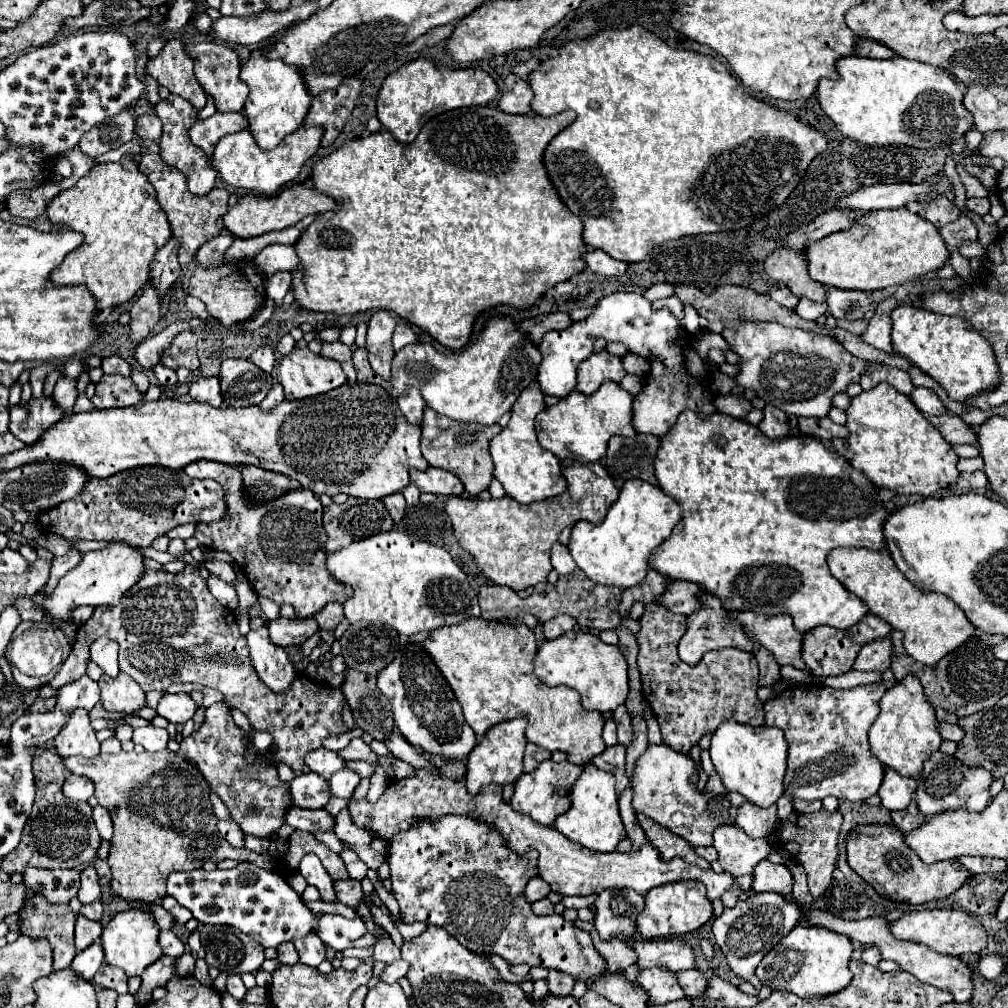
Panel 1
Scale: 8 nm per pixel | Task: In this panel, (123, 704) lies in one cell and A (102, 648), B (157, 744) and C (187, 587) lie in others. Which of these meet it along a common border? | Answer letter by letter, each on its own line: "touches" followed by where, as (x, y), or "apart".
A: touches (110, 676)
B: apart
C: touches (133, 680)

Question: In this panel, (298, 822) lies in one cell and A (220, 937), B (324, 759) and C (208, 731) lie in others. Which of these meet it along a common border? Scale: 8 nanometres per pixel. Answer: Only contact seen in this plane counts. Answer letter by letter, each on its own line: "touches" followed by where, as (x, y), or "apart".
A: apart
B: apart
C: touches (286, 812)

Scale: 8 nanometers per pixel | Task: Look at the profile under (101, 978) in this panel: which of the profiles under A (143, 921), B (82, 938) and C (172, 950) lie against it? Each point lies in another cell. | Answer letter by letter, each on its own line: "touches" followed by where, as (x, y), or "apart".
A: touches (119, 968)
B: apart
C: apart

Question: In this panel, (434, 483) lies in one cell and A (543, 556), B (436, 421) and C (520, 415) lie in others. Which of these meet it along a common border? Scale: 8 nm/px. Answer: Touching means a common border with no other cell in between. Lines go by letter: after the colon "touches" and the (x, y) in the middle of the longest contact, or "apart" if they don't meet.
A: touches (456, 495)
B: touches (451, 474)
C: apart

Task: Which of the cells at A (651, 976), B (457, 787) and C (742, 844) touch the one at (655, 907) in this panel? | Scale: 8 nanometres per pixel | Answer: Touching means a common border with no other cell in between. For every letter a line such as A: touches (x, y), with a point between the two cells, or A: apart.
A: apart
B: touches (681, 881)
C: apart

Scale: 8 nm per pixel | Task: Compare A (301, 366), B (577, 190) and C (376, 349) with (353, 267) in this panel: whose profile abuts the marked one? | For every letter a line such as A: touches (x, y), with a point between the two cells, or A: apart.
A: apart
B: touches (545, 149)
C: touches (388, 311)

